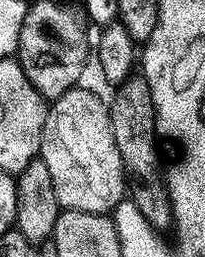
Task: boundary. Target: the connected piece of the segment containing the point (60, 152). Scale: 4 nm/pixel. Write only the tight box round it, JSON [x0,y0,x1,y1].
[40,88,127,214]

